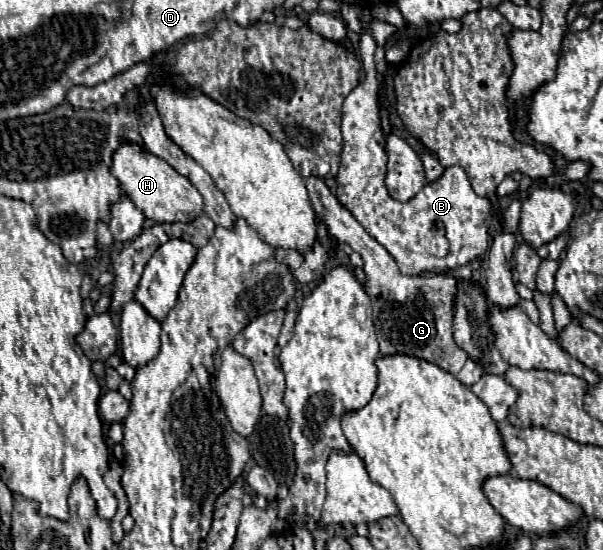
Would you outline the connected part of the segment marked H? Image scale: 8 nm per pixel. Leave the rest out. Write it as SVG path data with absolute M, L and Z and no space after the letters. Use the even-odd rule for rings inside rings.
M123 143L115 155L111 173L121 181L123 191L155 223L191 223L203 213L203 197L197 187L179 175L167 161L143 151L139 145Z

